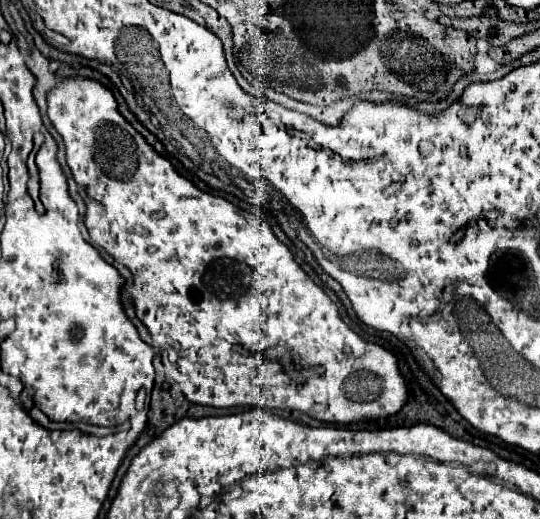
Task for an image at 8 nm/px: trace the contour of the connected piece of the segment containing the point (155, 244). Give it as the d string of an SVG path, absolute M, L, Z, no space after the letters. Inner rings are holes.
M77 78L77 80L63 80L53 92L47 94L49 110L47 116L55 130L61 134L65 148L67 148L67 164L73 172L75 182L83 188L83 198L87 204L87 216L85 216L85 226L91 234L91 238L103 246L117 262L125 264L131 274L133 274L133 304L137 310L137 318L149 328L153 340L165 340L165 350L173 350L177 354L177 360L171 368L167 368L169 376L181 386L183 394L203 406L215 406L215 408L233 408L233 406L257 406L265 410L301 410L307 412L309 416L323 420L323 422L335 422L335 424L349 424L349 422L361 422L361 420L375 420L375 418L387 418L395 412L401 410L401 406L407 400L407 386L403 376L399 374L397 368L397 358L377 346L377 344L367 344L361 340L341 318L337 312L337 306L331 302L331 298L313 282L309 276L301 270L301 266L293 260L289 248L281 244L275 234L271 232L271 226L267 220L261 220L249 212L243 212L229 204L227 200L219 196L211 196L195 188L189 180L179 176L171 162L159 156L147 142L145 138L119 114L117 102L113 94L101 86L95 80L87 78ZM265 326L271 326L271 336L273 336L273 346L283 346L293 352L293 368L295 374L283 372L283 366L279 360L267 360L265 362Z

